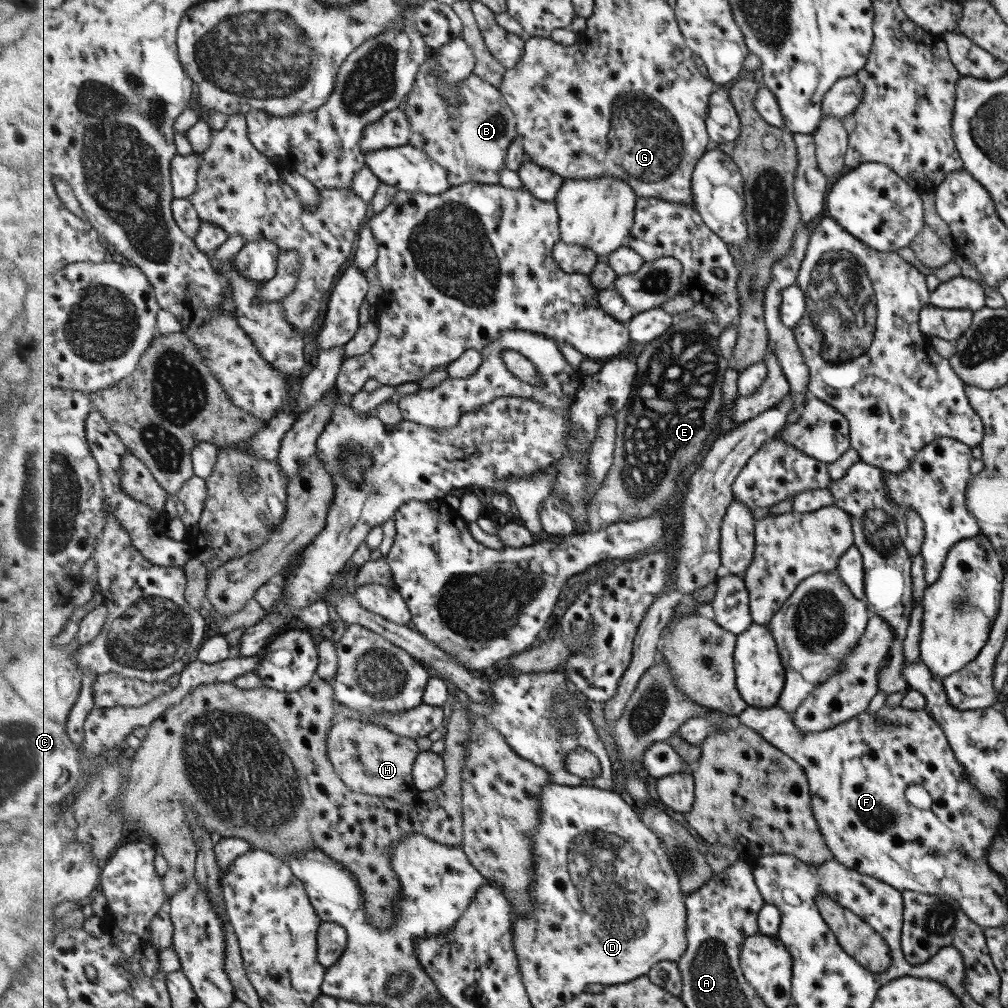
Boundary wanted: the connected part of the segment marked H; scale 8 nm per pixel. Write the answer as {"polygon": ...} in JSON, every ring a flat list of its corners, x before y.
{"polygon":[[340,717,328,734,328,755,337,774,351,790,361,794,393,798,415,789,413,769,420,753,414,738,395,734,392,730,359,718]]}

